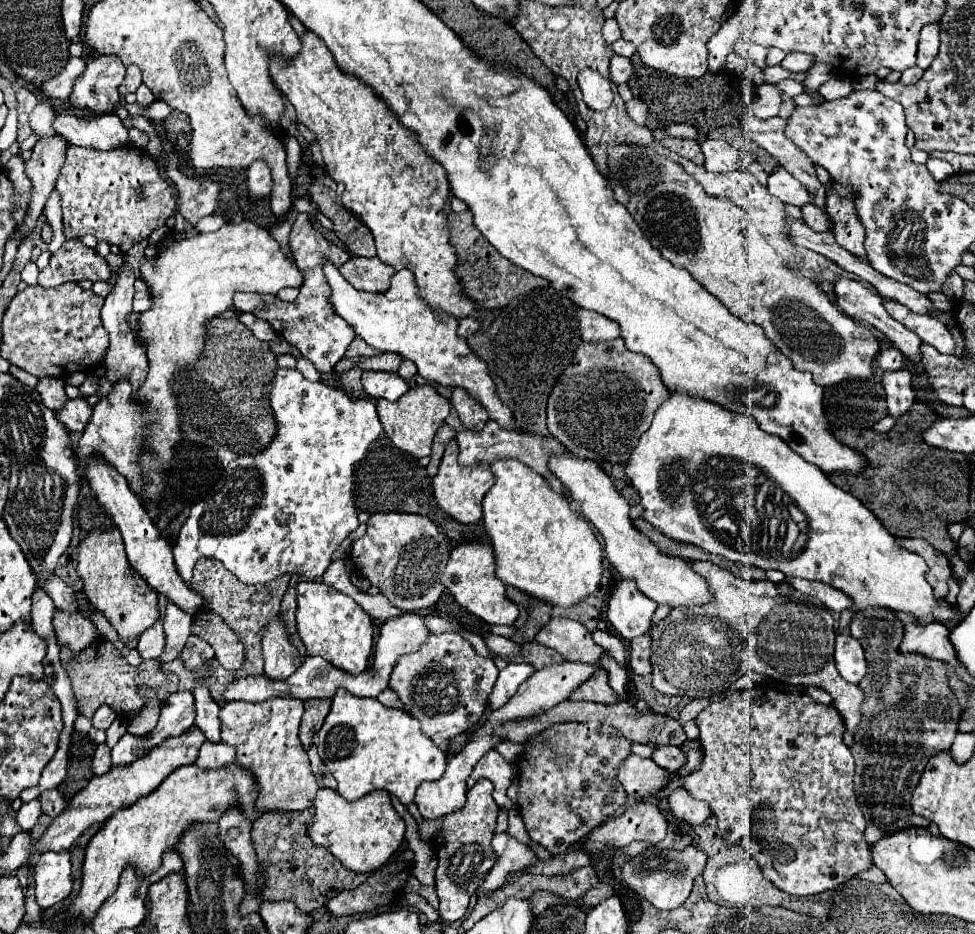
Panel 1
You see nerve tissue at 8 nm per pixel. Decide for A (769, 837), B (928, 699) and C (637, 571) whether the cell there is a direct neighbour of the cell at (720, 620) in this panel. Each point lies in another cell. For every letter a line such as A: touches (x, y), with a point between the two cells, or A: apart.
A: touches (839, 715)
B: touches (859, 707)
C: touches (707, 587)

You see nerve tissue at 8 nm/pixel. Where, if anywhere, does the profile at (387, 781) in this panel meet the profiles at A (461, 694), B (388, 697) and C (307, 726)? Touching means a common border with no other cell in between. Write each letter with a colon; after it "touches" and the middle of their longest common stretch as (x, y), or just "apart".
A: touches (423, 732)
B: touches (389, 706)
C: touches (323, 720)

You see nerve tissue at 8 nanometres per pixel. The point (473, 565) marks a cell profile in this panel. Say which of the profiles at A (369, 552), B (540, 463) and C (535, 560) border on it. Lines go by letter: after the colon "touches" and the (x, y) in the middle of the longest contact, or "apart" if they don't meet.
A: touches (444, 569)
B: apart
C: touches (494, 565)

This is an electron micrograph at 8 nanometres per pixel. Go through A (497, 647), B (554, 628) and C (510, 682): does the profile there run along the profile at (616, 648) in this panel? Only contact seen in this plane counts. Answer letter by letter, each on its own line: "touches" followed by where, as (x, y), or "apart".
A: apart
B: touches (597, 643)
C: apart

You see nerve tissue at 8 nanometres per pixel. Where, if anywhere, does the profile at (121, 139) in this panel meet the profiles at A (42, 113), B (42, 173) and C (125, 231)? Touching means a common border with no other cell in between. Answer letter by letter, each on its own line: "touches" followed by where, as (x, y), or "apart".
A: touches (52, 123)
B: touches (62, 138)
C: touches (97, 148)

